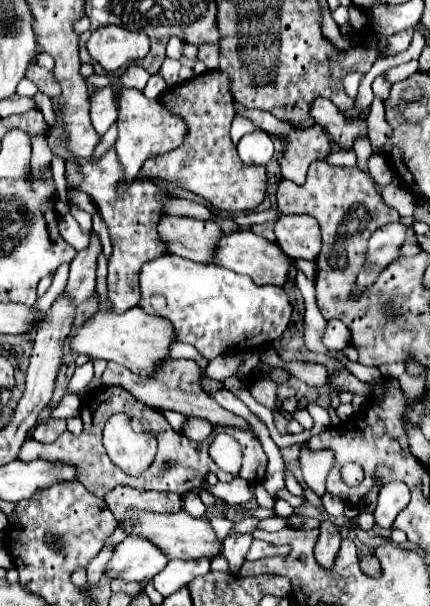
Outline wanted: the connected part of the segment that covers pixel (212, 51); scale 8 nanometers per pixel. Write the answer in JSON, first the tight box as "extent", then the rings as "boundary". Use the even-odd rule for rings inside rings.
{"extent":[198,45,218,71],"boundary":[[[200,45],[198,49],[200,49],[198,59],[204,61],[208,71],[218,69],[218,45]]]}

